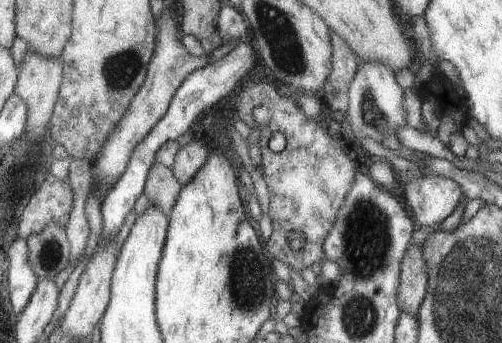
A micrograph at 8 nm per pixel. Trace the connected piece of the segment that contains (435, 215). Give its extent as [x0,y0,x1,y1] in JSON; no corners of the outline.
[403,174,464,228]

